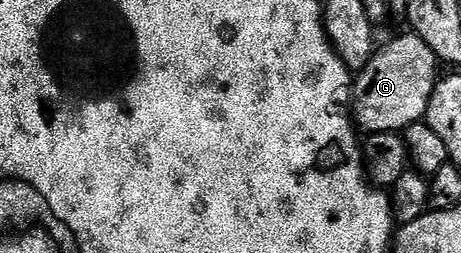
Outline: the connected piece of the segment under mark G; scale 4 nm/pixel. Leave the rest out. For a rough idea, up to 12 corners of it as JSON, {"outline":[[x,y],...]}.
{"outline":[[405,32],[354,78],[350,113],[365,135],[421,121],[436,55]]}

